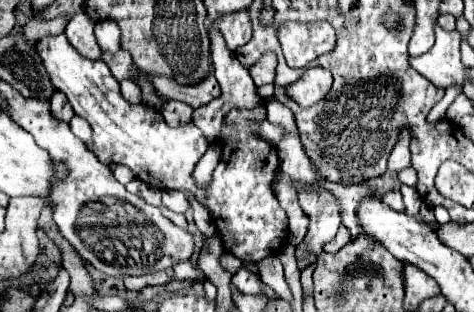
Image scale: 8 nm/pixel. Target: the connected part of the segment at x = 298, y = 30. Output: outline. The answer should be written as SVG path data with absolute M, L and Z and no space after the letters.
M288 21L277 30L282 43L284 57L290 67L304 67L318 55L332 51L334 47L334 29L326 21L318 23L297 23Z

